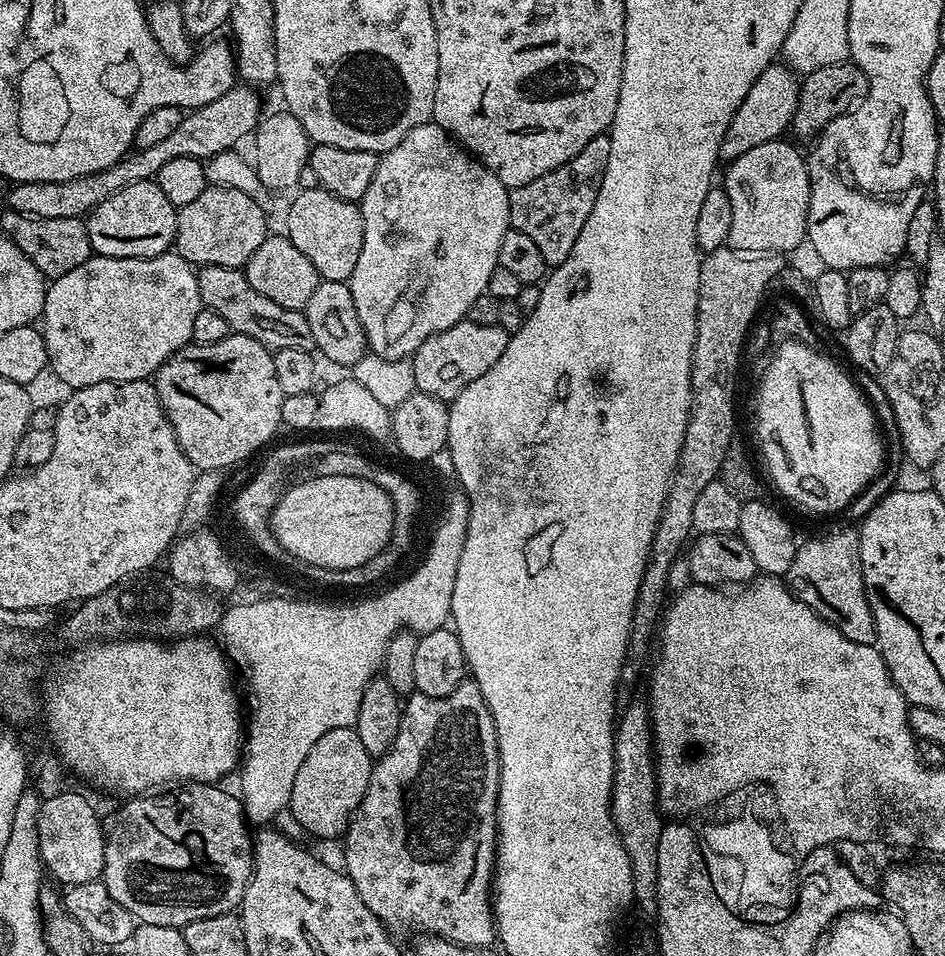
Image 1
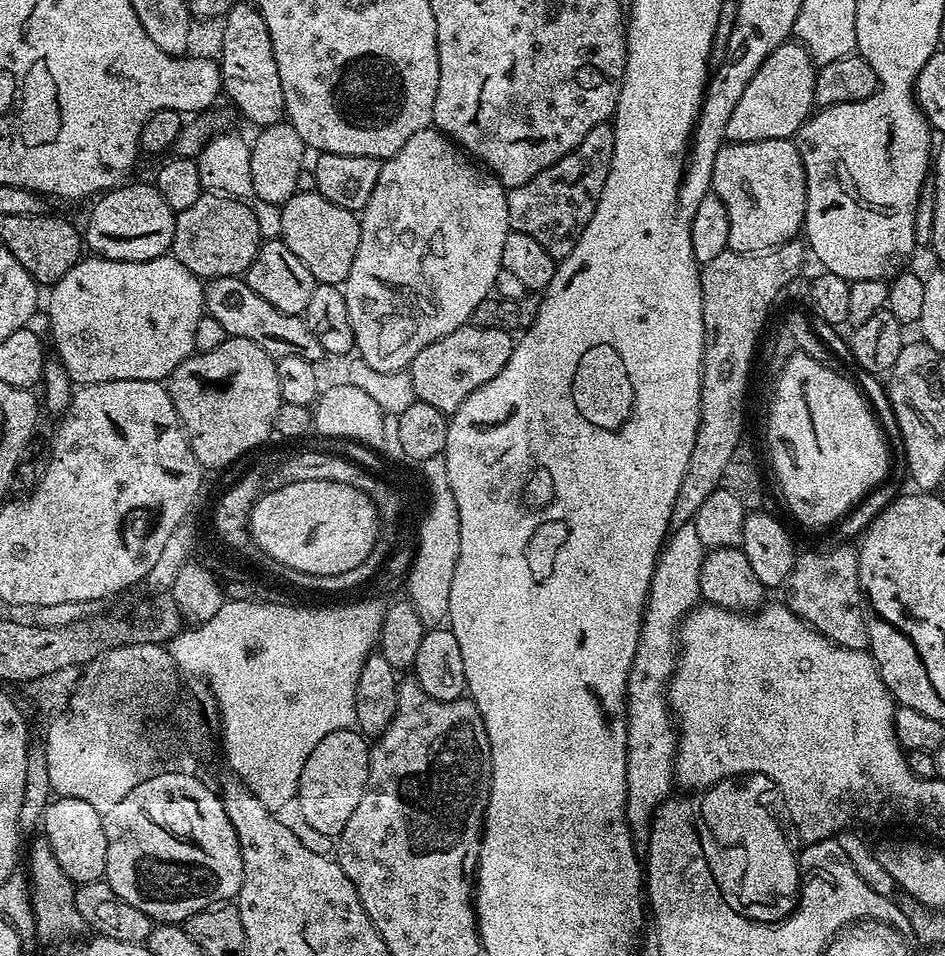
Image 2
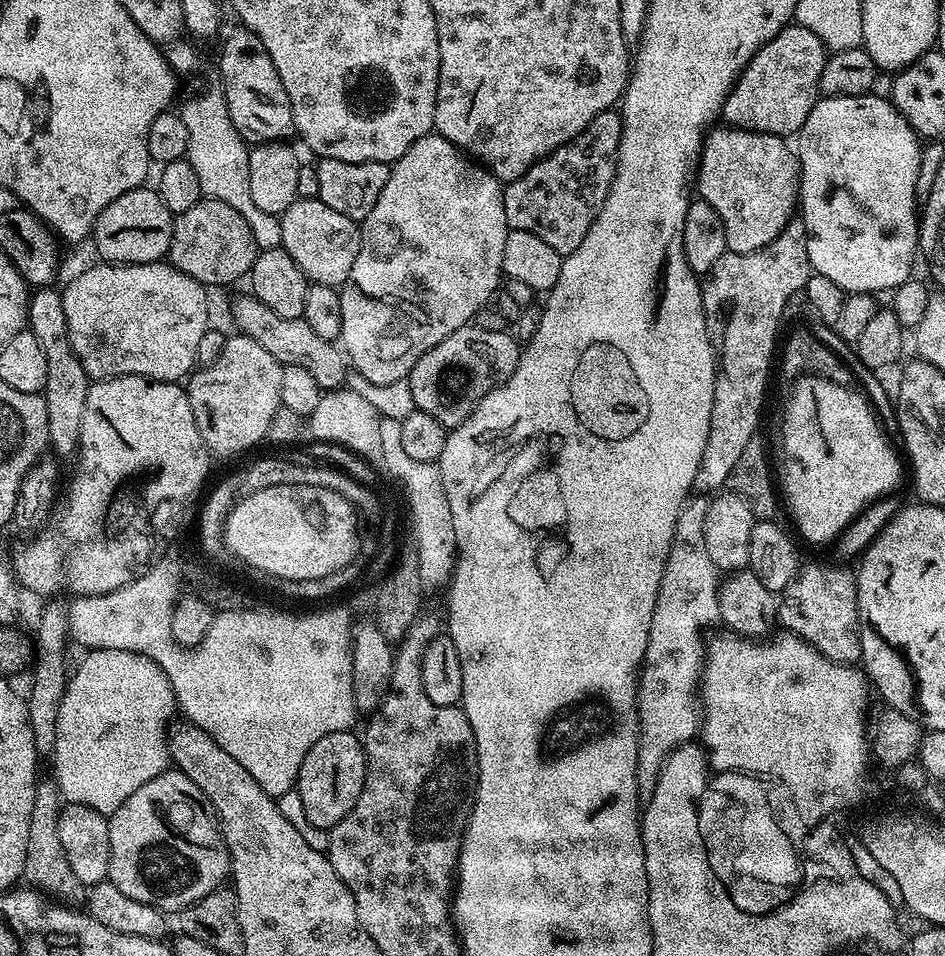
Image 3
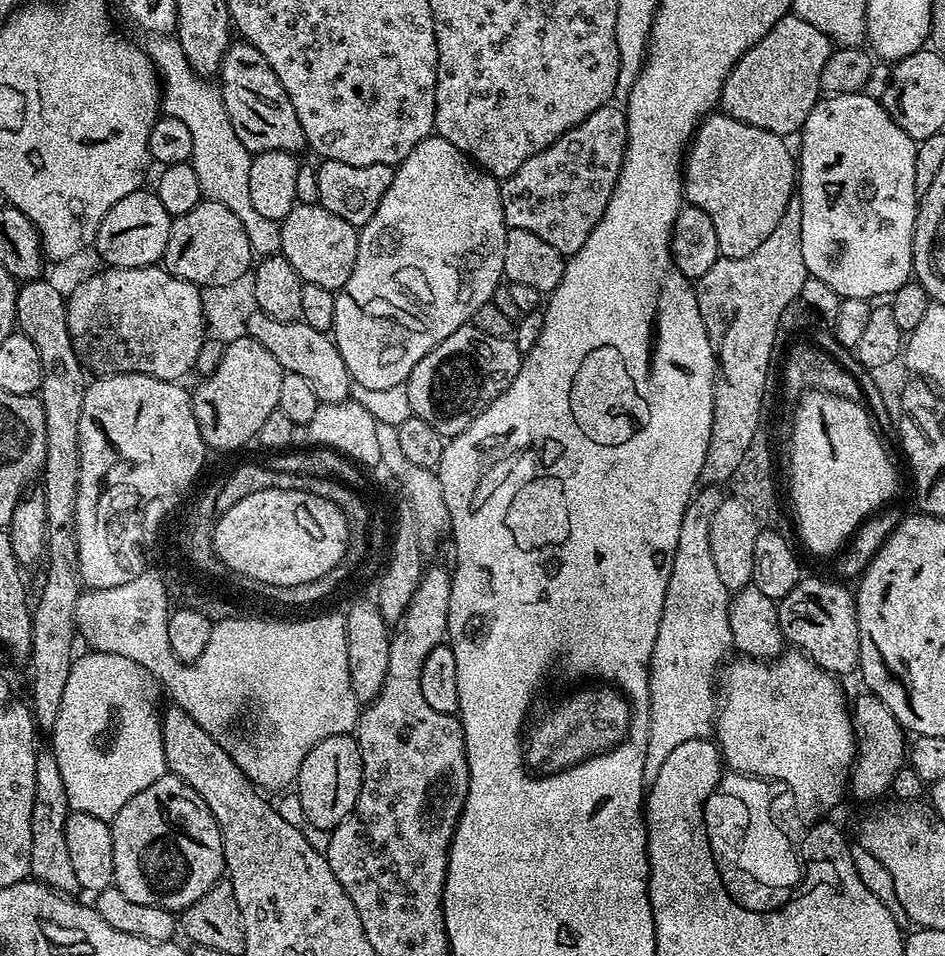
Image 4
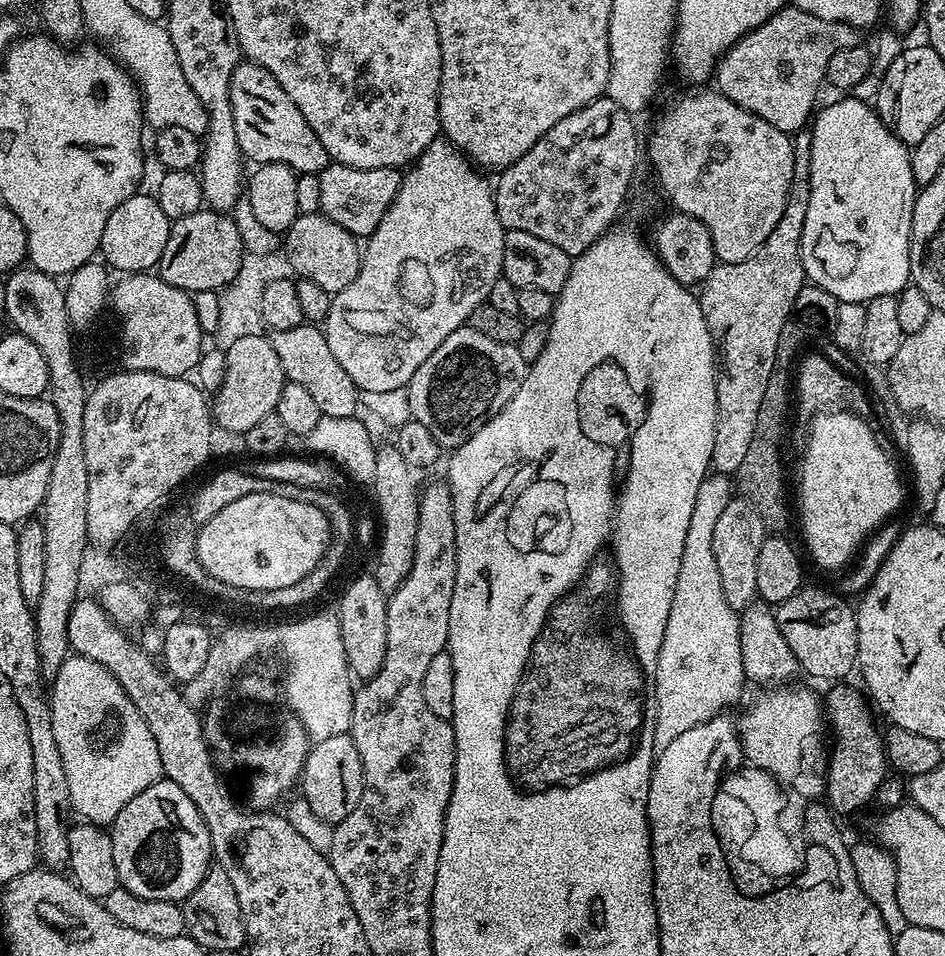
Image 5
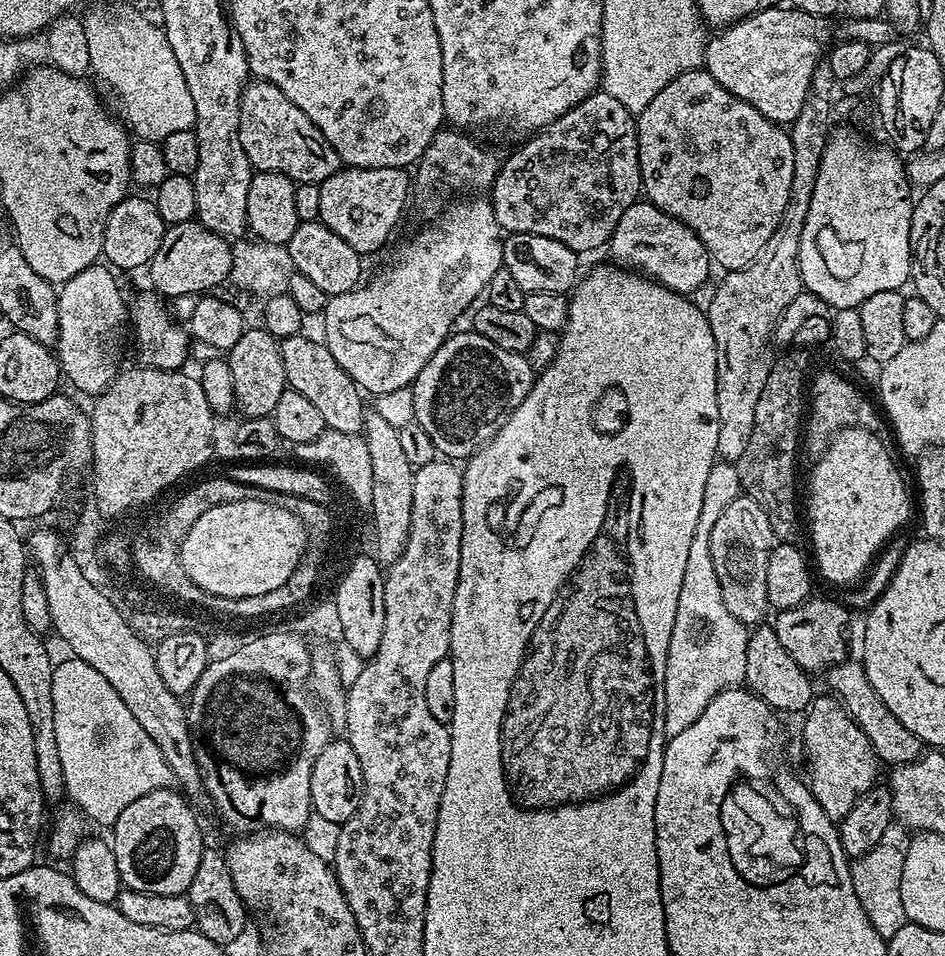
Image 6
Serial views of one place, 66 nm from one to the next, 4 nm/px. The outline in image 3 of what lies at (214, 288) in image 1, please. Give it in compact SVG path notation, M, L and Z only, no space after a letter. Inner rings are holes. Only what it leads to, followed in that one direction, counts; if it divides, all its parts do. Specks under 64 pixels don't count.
M251 294L240 296L232 304L232 320L236 323L235 331L241 336L249 336L270 350L274 358L282 366L302 366L302 370L310 370L314 382L318 382L321 390L335 390L345 383L346 356L333 341L314 334L314 329L302 318L282 318L282 314L274 314L270 306L258 302Z

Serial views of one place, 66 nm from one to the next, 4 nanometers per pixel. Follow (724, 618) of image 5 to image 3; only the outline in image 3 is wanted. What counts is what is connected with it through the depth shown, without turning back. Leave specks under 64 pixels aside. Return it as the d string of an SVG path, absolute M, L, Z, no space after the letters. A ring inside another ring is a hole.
M692 498L684 505L682 511L678 514L678 522L674 526L674 538L670 542L670 554L666 558L666 566L662 570L662 580L658 582L658 596L654 598L654 614L650 618L650 638L646 638L646 654L644 661L640 663L640 671L636 682L636 713L640 719L640 737L638 738L638 762L636 763L637 784L641 793L650 794L656 785L656 779L660 777L662 766L668 760L668 755L675 750L675 747L686 742L686 738L698 732L698 704L694 699L694 685L702 671L702 640L700 644L700 631L707 624L717 623L720 620L720 607L716 597L718 587L718 570L714 562L710 562L710 554L706 551L706 536L704 534L704 523L706 522L706 510L708 509L708 500L704 498Z

